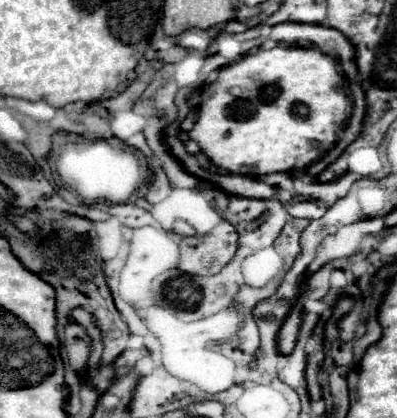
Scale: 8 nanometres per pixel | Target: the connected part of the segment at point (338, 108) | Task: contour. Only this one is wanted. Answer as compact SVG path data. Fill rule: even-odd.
M273 47L257 49L241 63L235 61L219 71L217 81L201 95L199 121L189 131L189 137L199 143L201 151L219 167L249 175L263 177L271 173L283 173L303 169L315 161L337 141L337 131L349 121L349 99L345 93L345 79L337 71L335 59L321 53L317 47Z

